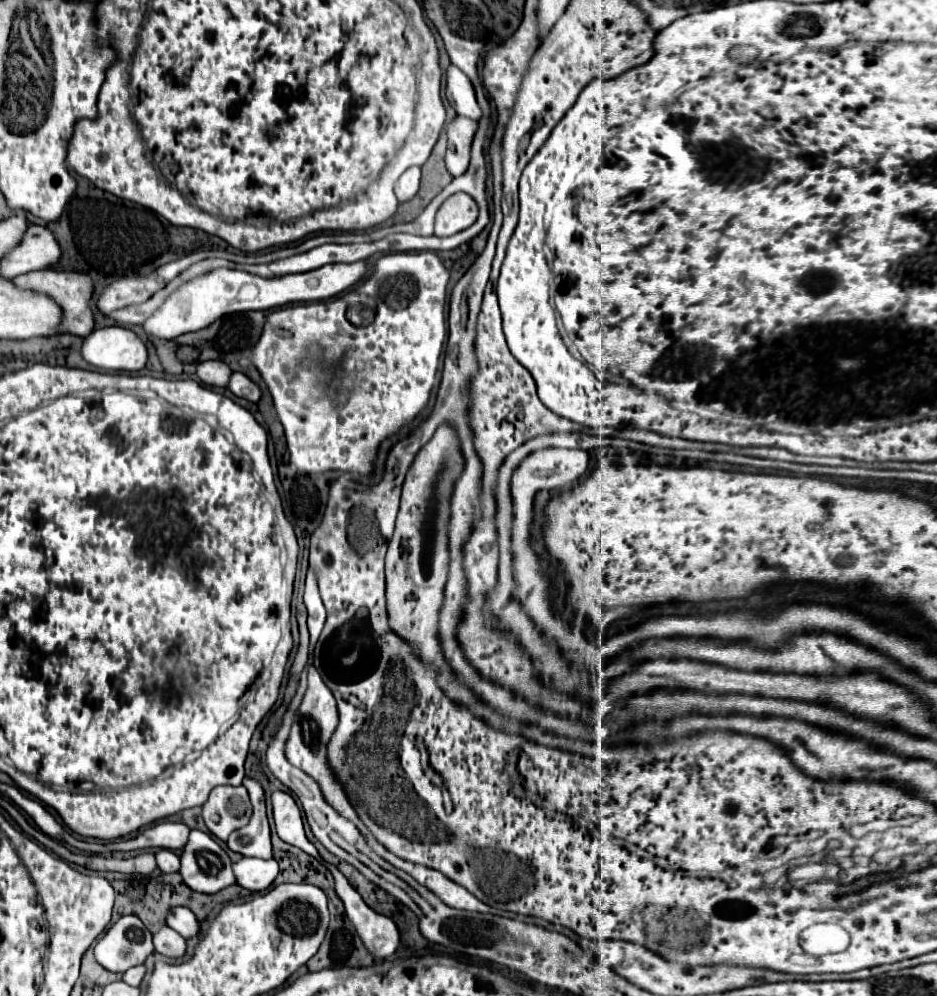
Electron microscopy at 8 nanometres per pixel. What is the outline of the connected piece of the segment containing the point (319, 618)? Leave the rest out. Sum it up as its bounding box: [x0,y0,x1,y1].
[305,568,325,646]

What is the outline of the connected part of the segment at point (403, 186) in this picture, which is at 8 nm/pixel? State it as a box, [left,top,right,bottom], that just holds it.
[395,166,421,202]

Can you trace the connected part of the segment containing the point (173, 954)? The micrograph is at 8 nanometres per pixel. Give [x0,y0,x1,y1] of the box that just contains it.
[153,926,187,960]

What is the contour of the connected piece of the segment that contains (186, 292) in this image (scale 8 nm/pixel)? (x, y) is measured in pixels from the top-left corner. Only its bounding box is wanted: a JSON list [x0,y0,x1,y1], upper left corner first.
[143,260,367,340]

